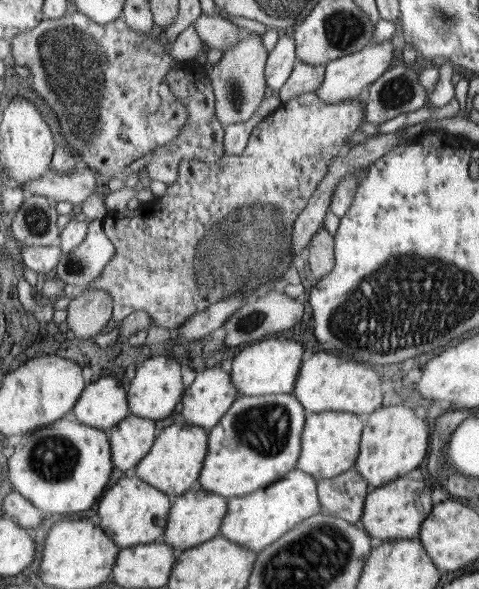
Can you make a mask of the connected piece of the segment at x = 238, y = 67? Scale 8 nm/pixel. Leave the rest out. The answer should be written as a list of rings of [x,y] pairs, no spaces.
[[[244,32],[241,41],[231,49],[223,51],[223,57],[212,65],[210,78],[215,97],[216,116],[223,126],[243,123],[251,119],[259,109],[267,91],[265,62],[268,58],[269,53],[263,47],[261,35]]]

